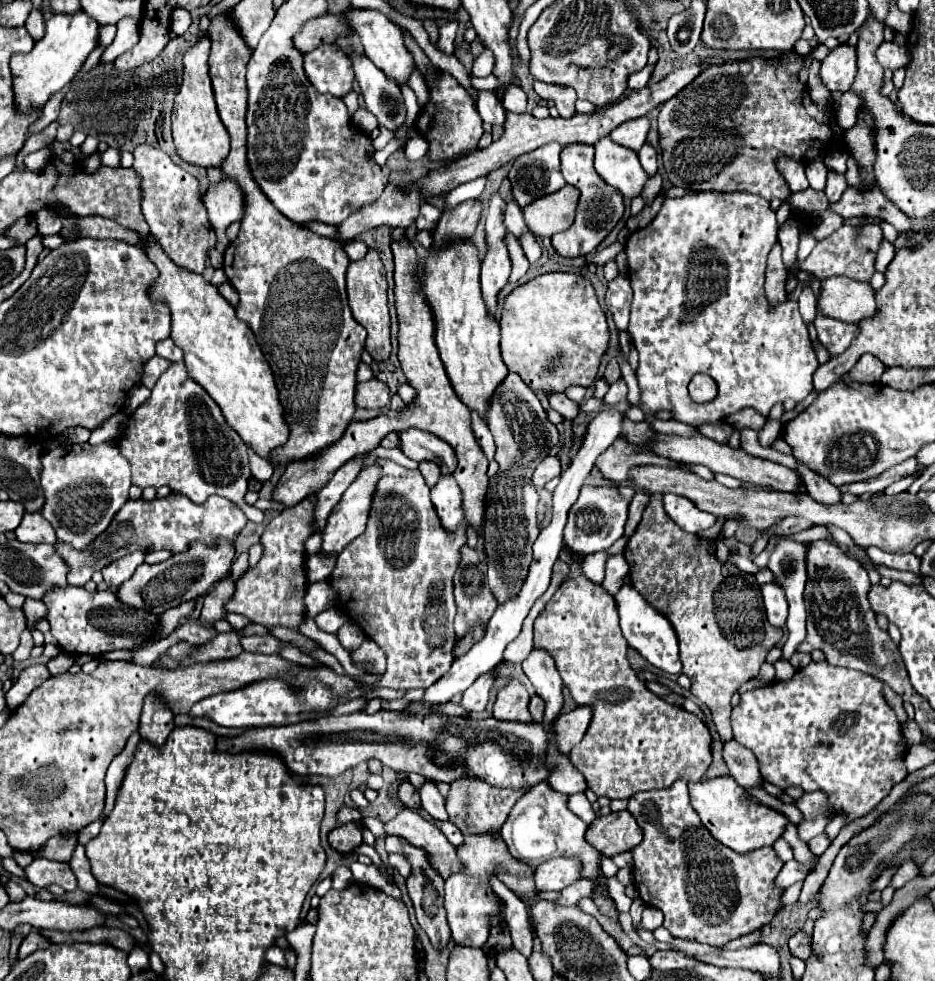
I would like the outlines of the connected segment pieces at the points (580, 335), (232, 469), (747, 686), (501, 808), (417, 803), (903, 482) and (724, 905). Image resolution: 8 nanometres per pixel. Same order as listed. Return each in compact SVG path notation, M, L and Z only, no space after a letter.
M545 273L517 287L505 299L505 311L501 315L501 355L509 371L517 373L533 391L561 393L571 385L591 387L607 347L609 347L609 327L605 313L597 301L591 283L579 275Z
M183 361L171 363L151 389L151 397L129 415L119 449L131 465L133 485L141 489L167 485L173 493L187 495L193 503L203 503L211 495L221 495L239 505L251 521L263 521L263 513L243 501L247 475L251 477L247 445L237 431L225 423L221 409L209 393L187 375Z
M767 662L763 663L760 672L756 678L749 680L744 683L738 690L739 694L745 693L747 691L757 689L761 687L764 683L769 683L774 681L775 678L775 668L773 664Z
M461 777L451 783L449 795L445 797L445 807L449 813L449 821L459 827L463 835L469 833L489 833L497 835L505 819L509 817L511 807L517 803L519 797L523 797L531 787L521 787L521 789L499 789L487 785L479 777Z
M409 780L404 781L399 788L399 798L403 803L405 803L405 807L409 807L409 809L421 809L421 799L419 799L419 791L413 787L413 785L409 782Z
M916 473L913 475L909 475L903 479L901 479L900 481L897 481L893 484L891 484L889 487L887 487L887 489L885 490L885 493L888 495L892 495L892 494L898 494L901 493L903 491L906 491L909 486L919 477L919 475Z
M675 781L667 789L659 791L641 791L629 799L627 811L635 817L637 825L643 831L643 841L633 853L633 877L639 897L665 913L663 927L679 939L707 943L707 945L725 945L731 939L737 939L753 929L769 923L781 905L783 889L775 885L775 877L783 867L783 861L777 857L773 847L757 849L747 855L733 853L711 837L711 833L701 825L695 809L689 803L689 789L685 781Z

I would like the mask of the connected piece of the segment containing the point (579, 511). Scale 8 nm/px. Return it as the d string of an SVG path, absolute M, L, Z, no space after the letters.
M583 485L579 499L569 509L569 519L565 525L565 543L577 553L595 553L609 549L621 535L627 523L629 501L619 493L615 485Z

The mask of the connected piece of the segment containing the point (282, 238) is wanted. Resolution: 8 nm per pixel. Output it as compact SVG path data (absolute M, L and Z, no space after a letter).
M231 9L215 15L207 31L211 39L209 75L213 81L213 93L215 93L219 117L231 135L231 151L221 171L227 177L235 179L243 187L243 193L245 193L245 215L241 221L241 231L239 231L239 237L225 249L223 271L239 293L237 317L251 327L261 351L265 353L275 373L279 399L285 409L287 425L291 429L289 441L283 447L273 451L271 463L277 465L285 461L297 461L297 459L311 457L313 453L319 453L321 449L325 449L325 445L331 445L333 441L341 439L341 435L345 433L355 413L355 401L353 401L355 385L357 385L355 371L361 361L361 353L365 349L367 331L353 319L349 303L347 303L345 271L349 265L349 257L343 251L341 243L335 239L315 235L299 227L297 223L291 223L257 189L257 183L253 181L253 177L249 177L249 165L245 165L245 93L247 93L245 67L247 67L247 61L251 59L253 49L241 37L241 31L233 23L229 11Z

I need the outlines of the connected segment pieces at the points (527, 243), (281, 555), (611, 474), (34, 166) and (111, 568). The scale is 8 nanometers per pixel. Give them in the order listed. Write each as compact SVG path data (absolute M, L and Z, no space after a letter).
M525 231L525 233L519 237L519 245L521 245L525 257L529 259L529 263L539 261L539 257L541 257L541 247L539 247L539 243L537 243L537 239L535 239L535 235L533 235L531 231Z
M315 495L309 499L285 509L279 513L279 517L271 519L261 535L263 545L263 557L261 561L247 569L235 583L233 597L225 603L225 611L229 613L241 613L251 623L259 623L265 627L281 625L289 629L297 629L299 623L305 617L305 549L303 543L309 535L313 535L311 517L313 517L313 505Z
M619 437L615 441L613 447L609 447L607 451L601 453L601 457L597 457L597 463L599 471L603 473L605 479L613 481L613 483L625 483L629 481L629 469L631 467L637 467L637 465L659 465L659 467L679 467L677 463L669 461L669 459L663 459L663 457L657 457L653 453L647 453L647 451L631 451L631 445Z
M43 147L43 149L39 149L39 151L29 153L29 155L23 159L23 163L25 163L25 167L29 167L31 171L41 171L41 169L47 165L49 159L51 159L51 151L49 151L49 147Z
M133 551L113 563L109 563L101 573L103 573L103 581L109 585L109 589L117 591L121 587L123 581L127 581L131 577L131 573L143 563L145 553L143 551Z

